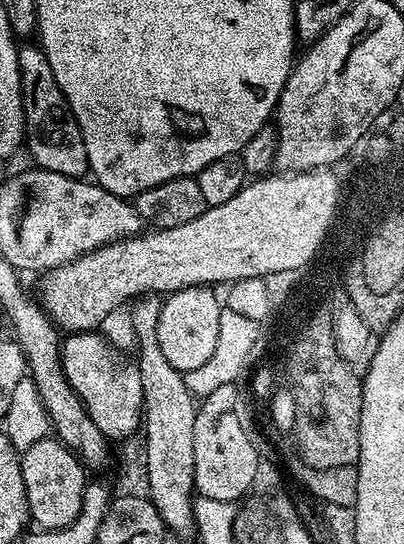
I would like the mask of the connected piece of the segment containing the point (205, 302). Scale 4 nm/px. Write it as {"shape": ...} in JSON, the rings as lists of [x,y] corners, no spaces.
{"shape":[[[195,285],[194,287],[179,289],[177,293],[169,293],[163,298],[161,314],[158,316],[158,344],[162,347],[167,362],[182,374],[193,371],[196,367],[201,367],[214,355],[214,349],[218,342],[219,313],[222,308],[221,298],[216,298],[216,293],[215,288],[207,285]]]}

